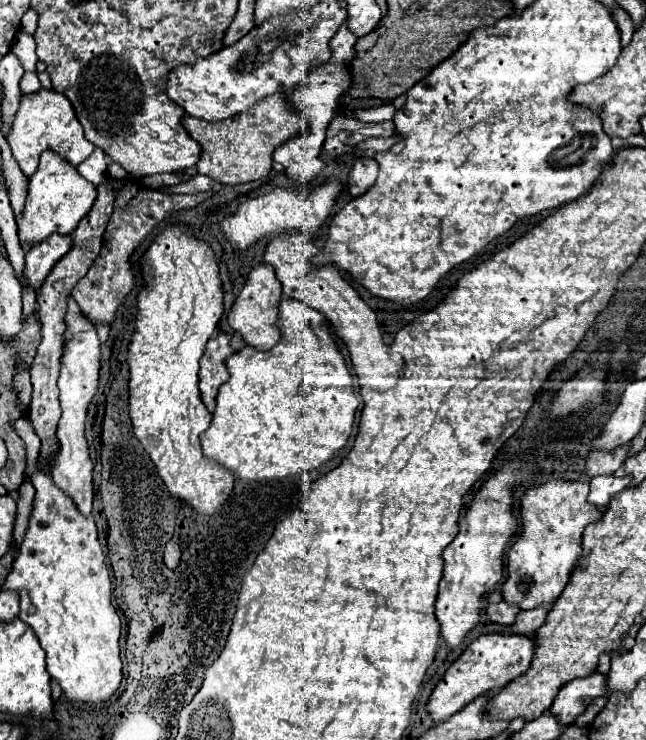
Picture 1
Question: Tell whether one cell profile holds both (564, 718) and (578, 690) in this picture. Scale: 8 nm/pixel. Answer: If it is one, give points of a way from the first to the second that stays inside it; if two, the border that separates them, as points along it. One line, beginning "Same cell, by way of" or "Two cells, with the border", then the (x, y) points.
Same cell, by way of (563, 717)

